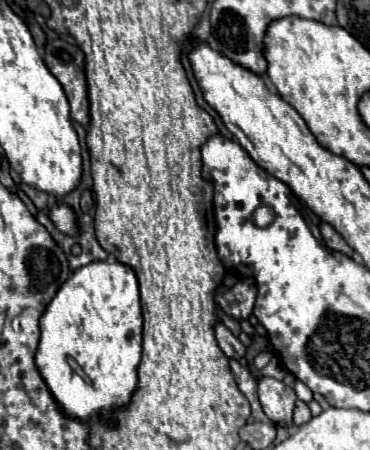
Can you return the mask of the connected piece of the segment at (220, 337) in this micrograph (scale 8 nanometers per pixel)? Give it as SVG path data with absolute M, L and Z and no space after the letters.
M222 321L216 323L214 333L216 333L216 341L218 341L220 349L226 353L226 357L234 357L234 359L244 357L246 347L244 347L244 345L230 333L230 329L226 329L226 327L222 325Z

